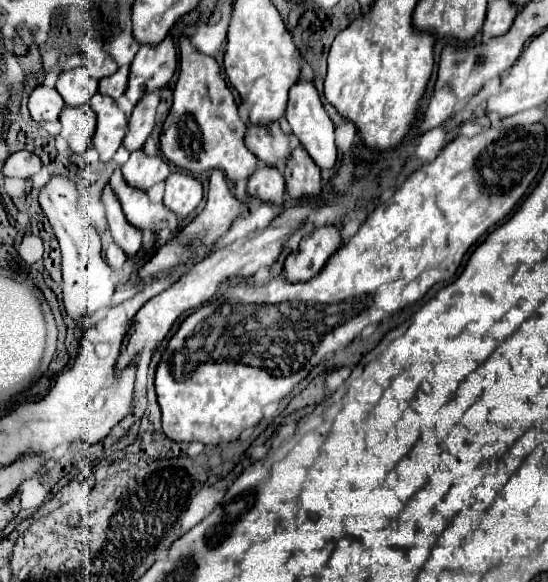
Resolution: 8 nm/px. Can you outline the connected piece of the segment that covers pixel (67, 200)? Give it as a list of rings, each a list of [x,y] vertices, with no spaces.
[[[54,177],[50,179],[40,191],[40,205],[50,219],[50,225],[58,237],[62,249],[62,295],[66,313],[72,319],[86,319],[86,317],[100,317],[104,315],[114,303],[112,295],[116,283],[112,279],[112,269],[100,255],[100,237],[96,229],[86,223],[78,215],[78,189],[72,181]]]

